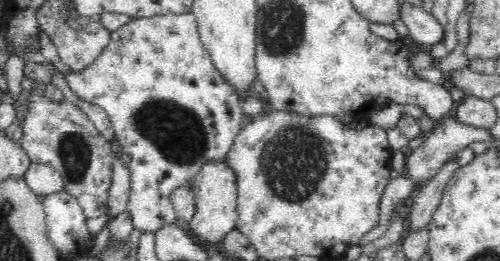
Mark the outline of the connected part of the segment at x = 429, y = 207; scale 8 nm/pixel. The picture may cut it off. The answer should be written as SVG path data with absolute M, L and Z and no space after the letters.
M457 161L444 165L439 173L413 191L414 201L406 221L404 234L421 231L423 227L428 227L439 205L445 184L459 167Z

